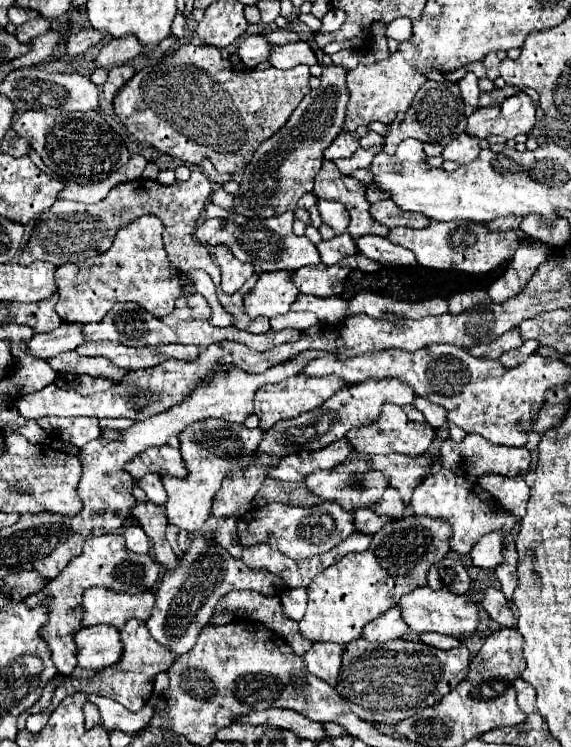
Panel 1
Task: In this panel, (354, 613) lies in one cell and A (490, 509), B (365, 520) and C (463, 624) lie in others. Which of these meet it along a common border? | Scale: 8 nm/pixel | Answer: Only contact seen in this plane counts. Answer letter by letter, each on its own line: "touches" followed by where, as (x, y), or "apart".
A: touches (437, 518)
B: touches (383, 527)
C: touches (411, 591)

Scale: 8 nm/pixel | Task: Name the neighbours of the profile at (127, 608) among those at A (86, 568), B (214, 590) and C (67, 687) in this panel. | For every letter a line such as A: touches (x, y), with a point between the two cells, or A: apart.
A: touches (105, 588)
B: touches (152, 608)
C: touches (131, 619)

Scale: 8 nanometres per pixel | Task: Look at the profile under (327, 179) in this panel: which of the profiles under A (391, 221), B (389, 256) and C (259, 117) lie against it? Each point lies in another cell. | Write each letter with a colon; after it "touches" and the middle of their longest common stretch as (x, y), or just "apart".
A: touches (377, 220)
B: touches (370, 234)
C: apart

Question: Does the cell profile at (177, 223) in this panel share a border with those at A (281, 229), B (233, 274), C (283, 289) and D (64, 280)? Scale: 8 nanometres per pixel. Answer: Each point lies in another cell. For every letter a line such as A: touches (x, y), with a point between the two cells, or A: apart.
A: touches (197, 241)
B: touches (239, 288)
C: touches (244, 306)
D: touches (126, 226)

